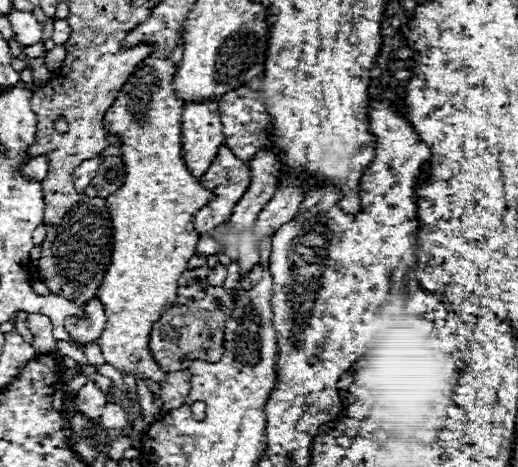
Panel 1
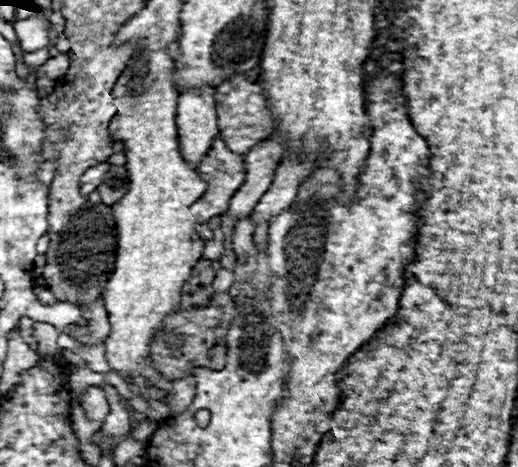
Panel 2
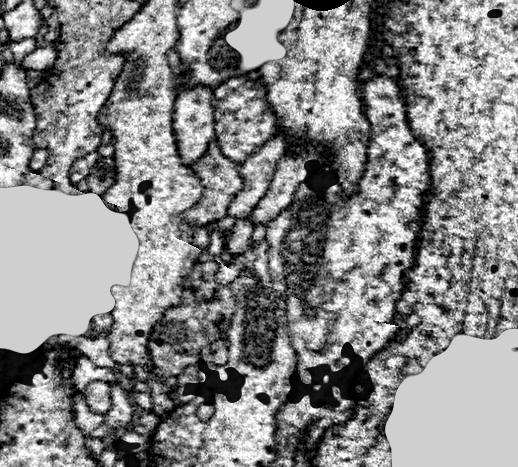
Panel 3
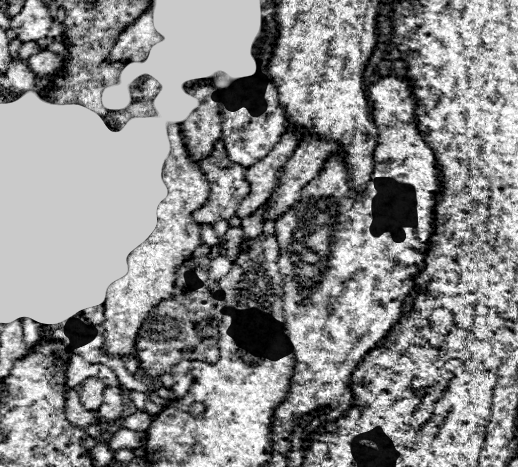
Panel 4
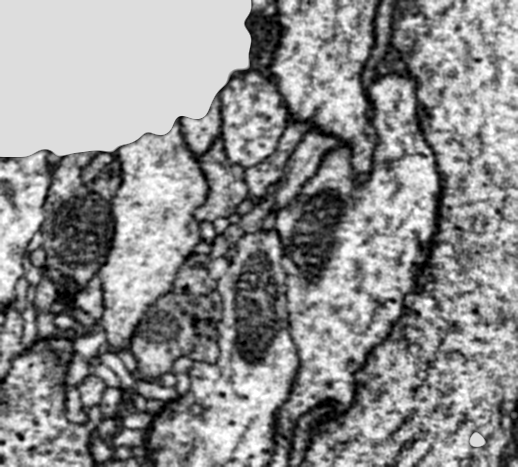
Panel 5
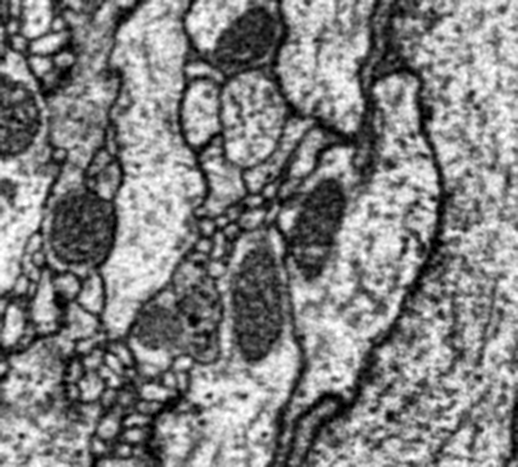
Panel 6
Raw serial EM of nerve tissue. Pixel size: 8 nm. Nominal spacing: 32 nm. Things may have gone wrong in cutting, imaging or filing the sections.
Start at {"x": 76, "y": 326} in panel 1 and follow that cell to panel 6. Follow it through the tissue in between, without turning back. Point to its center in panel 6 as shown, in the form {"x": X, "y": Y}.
{"x": 91, "y": 298}

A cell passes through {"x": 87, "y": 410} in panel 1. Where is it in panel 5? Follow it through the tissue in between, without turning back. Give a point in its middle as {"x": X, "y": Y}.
{"x": 91, "y": 389}

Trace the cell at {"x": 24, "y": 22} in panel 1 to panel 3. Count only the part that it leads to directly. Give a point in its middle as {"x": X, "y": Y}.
{"x": 24, "y": 23}

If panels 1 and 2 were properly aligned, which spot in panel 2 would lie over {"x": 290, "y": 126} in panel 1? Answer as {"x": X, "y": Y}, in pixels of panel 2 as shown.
{"x": 286, "y": 118}

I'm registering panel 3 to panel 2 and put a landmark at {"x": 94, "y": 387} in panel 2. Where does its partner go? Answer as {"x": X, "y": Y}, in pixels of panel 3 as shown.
{"x": 97, "y": 381}

